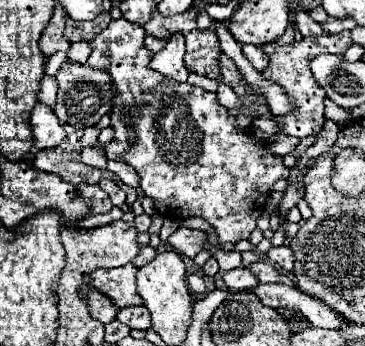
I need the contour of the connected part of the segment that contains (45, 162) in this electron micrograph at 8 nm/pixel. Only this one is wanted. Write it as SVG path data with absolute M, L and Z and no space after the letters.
M65 126L67 138L59 148L55 150L43 150L37 152L33 158L33 166L41 172L51 172L57 174L61 180L67 180L69 184L97 184L101 179L110 179L121 187L126 195L126 203L132 211L132 205L137 199L137 192L134 188L122 183L118 177L109 170L97 170L81 162L81 136L83 130L77 130L73 126Z

